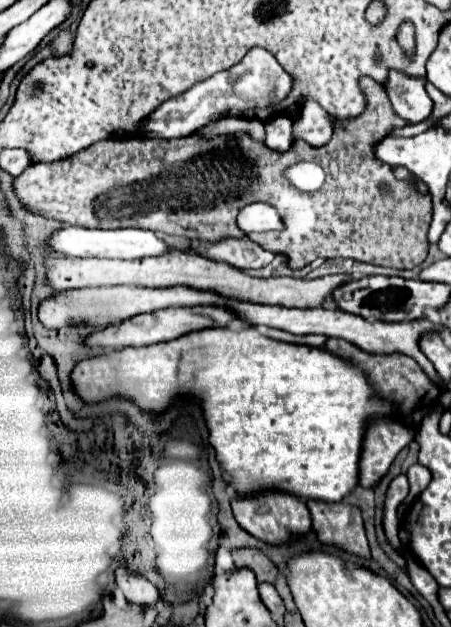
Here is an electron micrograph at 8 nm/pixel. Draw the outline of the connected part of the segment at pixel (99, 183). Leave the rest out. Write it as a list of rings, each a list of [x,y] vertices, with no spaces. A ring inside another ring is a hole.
[[[362,76],[360,78],[360,88],[364,92],[364,96],[368,98],[368,106],[366,106],[366,116],[358,116],[354,120],[350,120],[346,126],[340,126],[336,128],[336,124],[332,124],[334,128],[334,134],[330,138],[328,144],[320,146],[320,148],[314,148],[310,144],[306,144],[304,140],[294,140],[290,150],[286,152],[276,152],[276,150],[270,150],[264,142],[258,142],[254,140],[248,132],[234,132],[234,134],[224,134],[224,136],[210,136],[210,140],[202,138],[202,136],[196,136],[196,134],[190,134],[190,136],[184,136],[182,140],[174,138],[174,140],[130,140],[130,138],[116,138],[116,140],[102,140],[102,142],[96,142],[92,144],[90,148],[74,154],[74,156],[68,156],[64,160],[56,160],[56,162],[38,162],[38,164],[32,164],[30,168],[26,168],[26,172],[22,172],[22,176],[16,178],[16,194],[18,198],[36,214],[42,214],[42,216],[48,216],[48,218],[54,218],[54,220],[60,220],[68,226],[86,226],[86,228],[146,228],[146,230],[154,230],[154,232],[164,232],[164,234],[172,234],[172,236],[182,236],[182,238],[190,238],[190,240],[222,240],[226,236],[242,236],[244,232],[238,228],[236,224],[236,216],[238,212],[248,206],[250,202],[268,202],[276,208],[276,212],[280,214],[282,222],[284,222],[284,230],[274,230],[274,232],[266,232],[266,234],[252,234],[252,238],[258,242],[258,244],[264,244],[266,250],[274,252],[274,254],[284,254],[288,256],[288,264],[290,268],[304,268],[308,266],[310,262],[314,262],[316,258],[334,258],[334,256],[346,256],[346,258],[354,258],[354,260],[360,260],[360,262],[370,262],[370,264],[376,264],[376,266],[388,266],[388,268],[396,268],[396,270],[412,270],[416,266],[420,266],[426,256],[428,256],[428,226],[430,226],[430,220],[432,220],[432,196],[426,192],[426,194],[418,194],[418,188],[414,184],[410,184],[408,180],[394,180],[394,172],[390,168],[390,164],[384,164],[382,160],[378,160],[374,156],[374,146],[380,144],[392,130],[396,128],[402,128],[406,126],[408,122],[398,118],[398,114],[390,114],[390,100],[388,96],[384,94],[384,88],[374,82],[372,78],[368,76]],[[164,154],[176,154],[176,158],[172,162],[166,162],[164,160]],[[302,160],[314,160],[314,162],[322,162],[322,168],[326,172],[326,182],[320,190],[316,192],[302,192],[298,190],[296,186],[292,186],[286,176],[284,176],[284,170],[296,162],[302,162]],[[386,182],[390,186],[390,192],[384,194],[380,192],[380,184]]]

